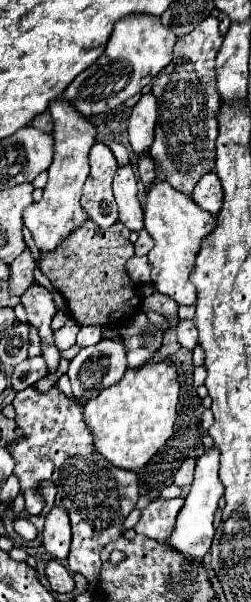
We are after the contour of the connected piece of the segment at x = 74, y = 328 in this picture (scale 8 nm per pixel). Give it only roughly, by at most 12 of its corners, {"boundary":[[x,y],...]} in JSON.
{"boundary":[[68,320],[62,328],[54,330],[54,344],[66,350],[76,344],[80,326]]}

